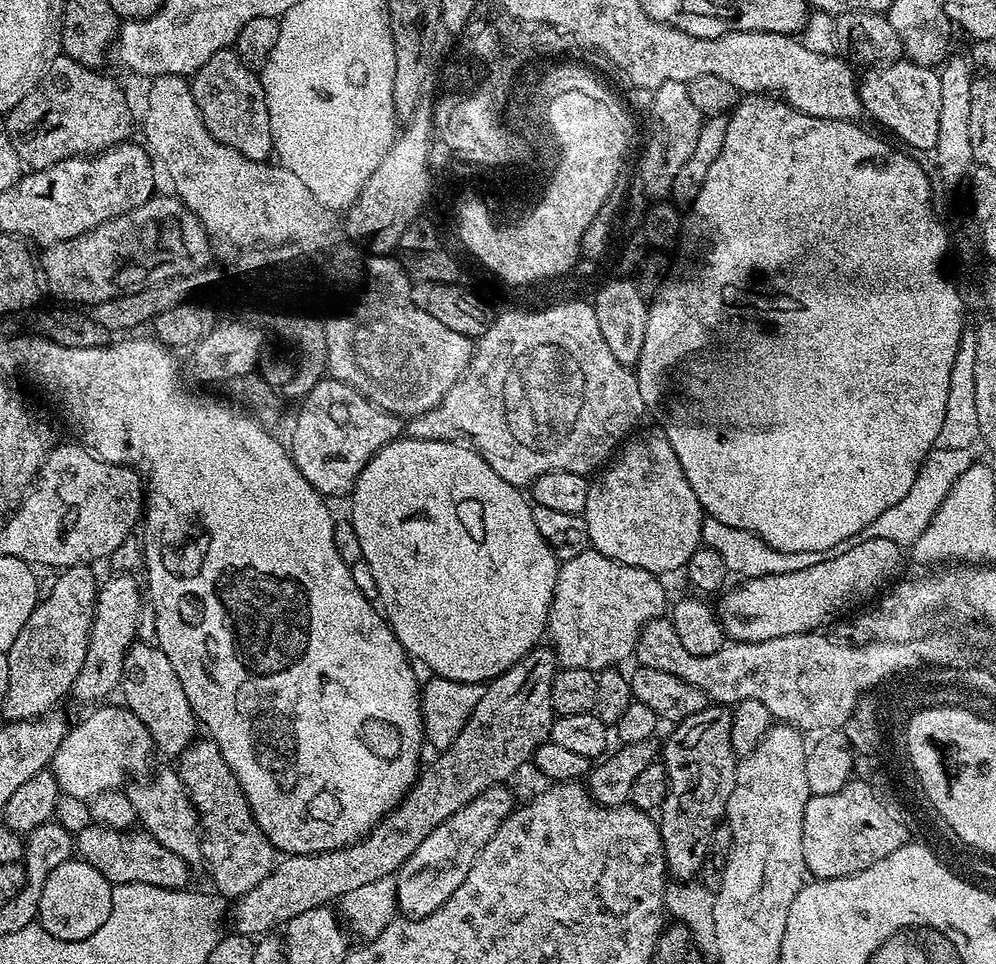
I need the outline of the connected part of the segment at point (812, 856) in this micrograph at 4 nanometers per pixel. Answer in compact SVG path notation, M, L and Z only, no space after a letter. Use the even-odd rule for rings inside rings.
M852 778L837 793L808 797L802 814L802 858L809 877L829 880L858 874L905 843L903 819L889 815L866 782Z

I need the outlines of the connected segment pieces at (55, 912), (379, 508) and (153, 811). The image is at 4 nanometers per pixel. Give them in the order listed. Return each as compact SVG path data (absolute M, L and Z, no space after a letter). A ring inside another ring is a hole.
M73 858L62 862L62 866L54 866L54 870L50 870L46 886L42 886L38 923L44 927L46 934L54 934L54 938L59 940L90 938L90 934L94 934L94 930L98 930L98 926L110 918L113 887L86 859Z
M392 440L374 453L370 462L366 462L362 474L358 474L358 482L350 493L350 519L358 534L360 556L370 564L374 579L378 582L378 604L392 632L409 657L416 662L421 660L432 676L486 685L496 676L510 670L541 643L548 627L548 612L528 612L528 556L520 556L520 499L524 495L517 485L506 482L506 478L498 478L498 474L494 474L492 467L475 450L449 440Z
M164 768L152 784L136 784L127 789L128 801L134 806L136 819L142 825L143 831L148 832L166 850L174 850L178 858L182 858L190 866L199 865L202 860L200 851L200 818L196 814L196 808L192 805L192 799L188 796L188 789L180 780L179 771Z

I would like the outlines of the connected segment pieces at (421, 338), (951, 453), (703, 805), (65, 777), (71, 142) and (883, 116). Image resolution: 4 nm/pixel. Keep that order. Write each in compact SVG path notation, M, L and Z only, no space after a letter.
M157 76L149 84L152 85L148 88L148 109L144 112L144 136L148 139L146 141L147 147L153 157L159 160L160 156L165 170L168 171L169 178L172 179L171 191L179 196L184 206L200 219L200 224L209 237L213 241L221 240L224 244L233 244L236 248L248 248L247 250L256 250L261 246L280 246L276 244L297 244L298 247L305 248L308 252L317 252L328 263L328 268L332 271L332 304L336 307L336 313L332 317L328 316L324 321L326 330L326 346L324 348L328 351L326 368L331 379L341 380L350 386L354 386L354 390L361 392L370 402L374 402L382 410L393 412L395 416L401 418L417 416L441 404L444 401L445 394L460 381L461 376L468 368L468 363L472 361L474 344L469 337L450 330L450 326L442 326L442 322L438 322L438 318L426 314L426 310L422 310L412 301L413 281L410 279L405 265L399 259L397 259L398 261L391 260L393 257L388 254L368 254L368 257L364 260L363 254L356 248L336 248L336 228L332 225L333 213L322 207L318 202L318 198L314 198L314 194L310 194L309 188L302 183L302 178L298 178L298 174L294 174L289 168L276 162L251 160L242 154L238 154L238 150L218 142L218 138L214 138L214 134L210 134L210 130L206 130L206 126L202 122L202 114L198 110L198 102L194 102L191 83L185 77Z
M975 447L962 450L933 448L921 464L920 475L916 477L914 486L910 486L910 494L906 494L906 498L902 498L898 506L890 506L886 514L874 518L870 535L874 538L890 538L890 542L901 546L911 546L930 525L931 519L937 514L938 508L942 506L959 475L965 473L978 461L976 451Z
M709 706L679 721L664 748L662 744L668 792L658 809L658 823L666 872L673 881L692 882L699 877L704 860L713 851L716 827L721 827L728 811L738 763L736 751L730 746L731 721L731 707Z
M96 706L85 720L71 725L50 765L52 777L65 796L90 801L98 794L119 789L128 772L144 772L154 757L154 745L146 726L127 708Z
M63 54L54 58L42 82L6 113L8 137L21 165L32 170L49 168L72 156L105 152L131 137L132 108L123 90L102 73Z
M901 58L891 64L863 69L859 73L856 89L864 112L900 136L901 145L909 144L904 145L909 149L935 149L938 142L938 122L942 119L942 82L936 68L927 68Z

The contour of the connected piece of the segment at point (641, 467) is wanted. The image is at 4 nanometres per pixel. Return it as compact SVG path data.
M642 430L628 438L617 457L589 483L586 510L582 515L587 522L591 547L624 565L638 566L659 576L687 565L690 555L701 547L706 519L673 446L658 430L648 433Z

